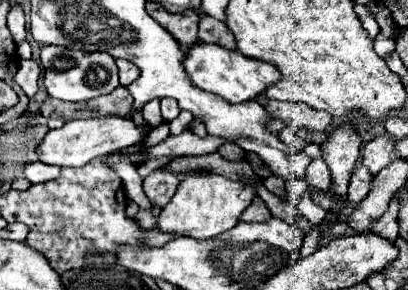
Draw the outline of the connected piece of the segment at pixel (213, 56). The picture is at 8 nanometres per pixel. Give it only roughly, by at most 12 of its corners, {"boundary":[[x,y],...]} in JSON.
{"boundary":[[196,42],[186,72],[230,104],[282,78],[238,50]]}

